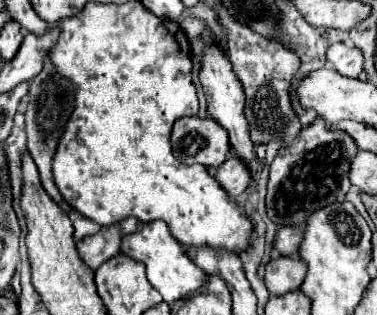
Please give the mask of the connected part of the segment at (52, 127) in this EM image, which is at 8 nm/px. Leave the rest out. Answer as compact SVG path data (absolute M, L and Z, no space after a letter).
M44 59L44 69L30 81L30 93L28 93L28 105L26 105L26 135L28 135L28 151L40 171L40 181L46 189L46 193L66 209L66 213L74 213L72 207L64 205L64 197L60 195L54 179L52 179L52 159L56 153L56 143L60 141L60 135L64 135L64 127L68 123L68 115L72 113L72 99L74 99L74 87L52 67L52 61Z

